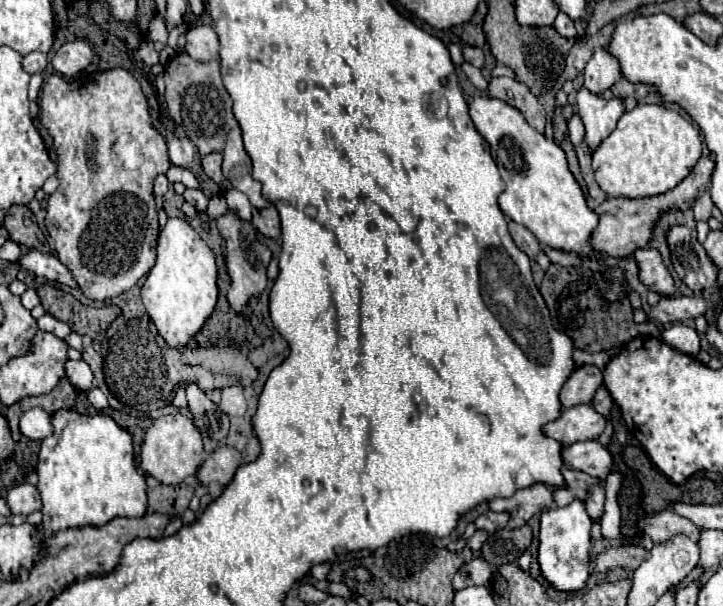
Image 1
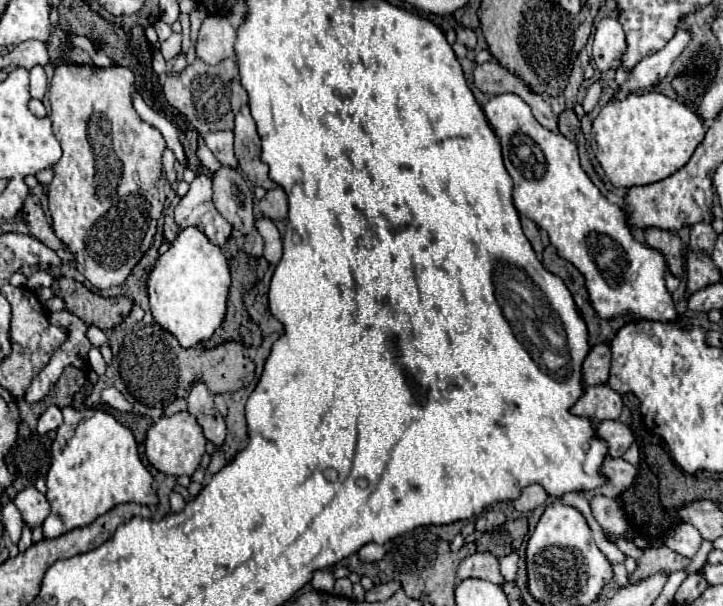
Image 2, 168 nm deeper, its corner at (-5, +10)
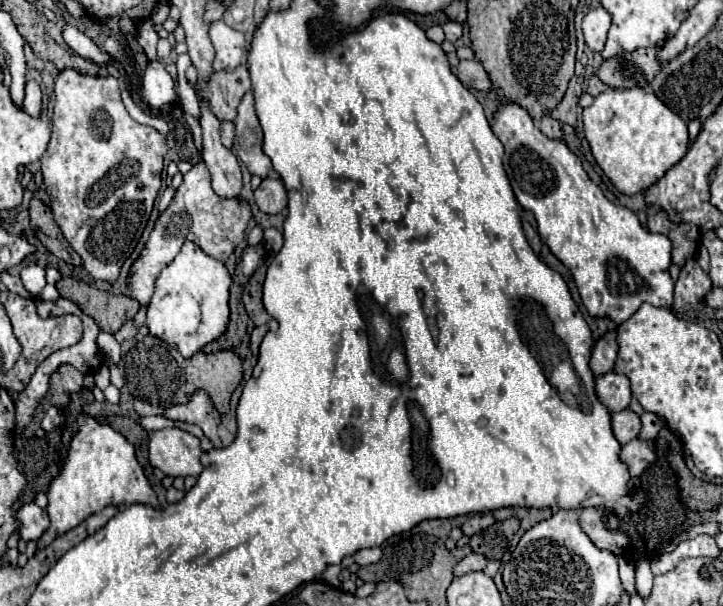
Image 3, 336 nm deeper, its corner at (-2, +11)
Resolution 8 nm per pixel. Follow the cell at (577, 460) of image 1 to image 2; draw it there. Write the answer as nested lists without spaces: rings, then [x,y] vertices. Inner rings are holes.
[[[604,420],[604,422],[600,422],[598,424],[598,434],[602,438],[606,438],[606,442],[610,446],[608,454],[612,458],[622,456],[630,448],[630,444],[634,442],[632,428],[628,424],[624,424],[624,422],[620,422],[620,420]]]

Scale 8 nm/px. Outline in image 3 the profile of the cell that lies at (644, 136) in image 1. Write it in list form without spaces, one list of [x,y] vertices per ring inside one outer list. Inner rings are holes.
[[[641,87],[607,89],[599,93],[591,107],[583,109],[585,137],[591,153],[617,191],[633,195],[659,181],[667,169],[677,165],[689,147],[687,123]]]

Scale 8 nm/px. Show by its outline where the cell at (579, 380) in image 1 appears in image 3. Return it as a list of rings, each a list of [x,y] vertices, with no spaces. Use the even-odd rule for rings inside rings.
[[[615,331],[605,333],[593,347],[591,353],[591,361],[589,367],[595,373],[595,377],[613,371],[615,365],[615,357],[617,357],[617,341],[615,341]]]

